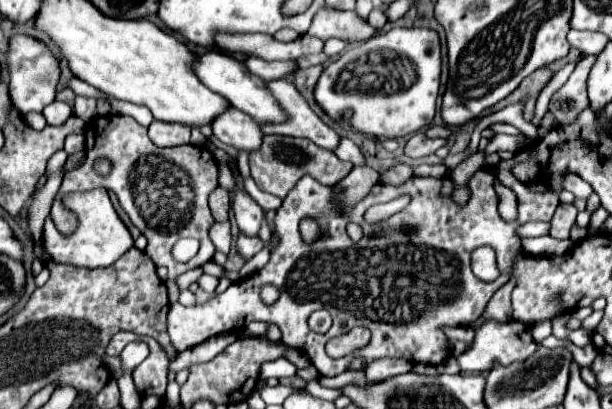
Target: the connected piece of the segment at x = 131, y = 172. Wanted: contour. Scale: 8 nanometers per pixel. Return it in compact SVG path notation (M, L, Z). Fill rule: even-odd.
M95 117L85 129L85 163L63 175L63 183L51 205L50 215L61 233L70 235L77 228L77 217L63 209L61 195L71 191L91 191L95 187L113 191L133 225L147 237L145 253L155 261L155 265L165 265L169 269L169 277L165 283L169 289L169 301L175 303L179 293L175 277L189 269L201 267L215 253L215 247L207 233L213 225L207 197L217 187L217 163L209 149L201 149L201 145L157 147L147 137L147 129L141 127L133 117ZM101 155L107 155L113 161L113 171L109 177L99 177L93 171L93 161ZM179 237L195 237L201 241L199 253L189 263L177 263L171 257L171 247Z

